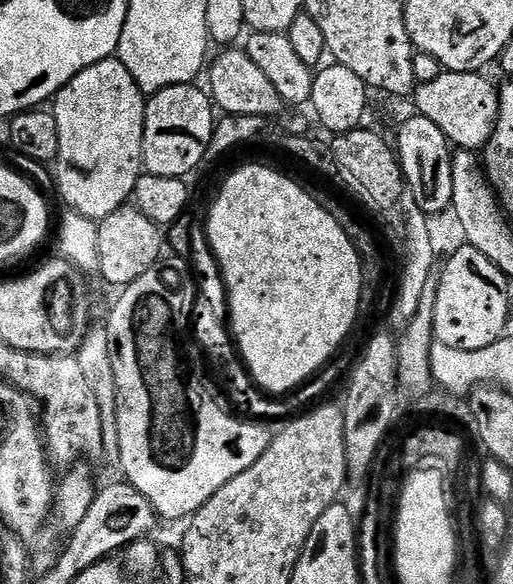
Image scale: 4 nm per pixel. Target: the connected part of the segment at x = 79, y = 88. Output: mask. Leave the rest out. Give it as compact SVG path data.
M116 58L101 60L76 74L58 91L52 101L56 126L60 130L58 167L58 192L67 209L79 212L90 220L99 221L133 197L138 177L143 175L142 143L144 142L144 118L147 97L140 86L128 74L128 66Z

